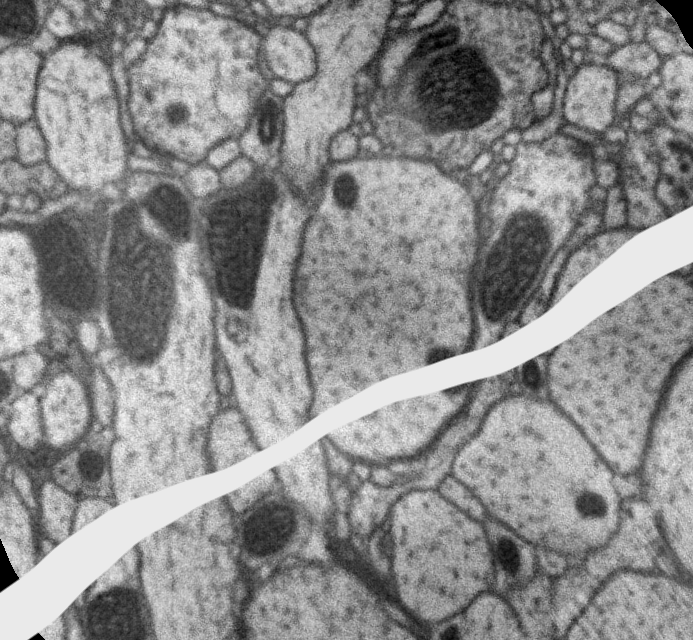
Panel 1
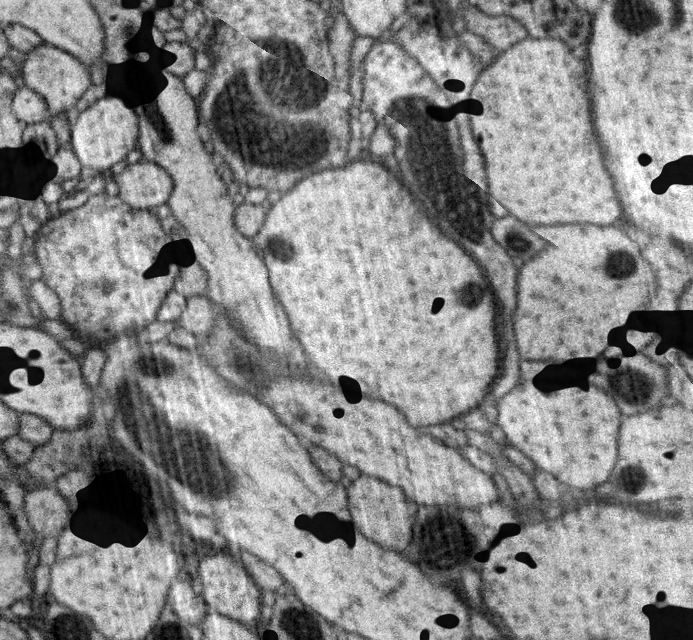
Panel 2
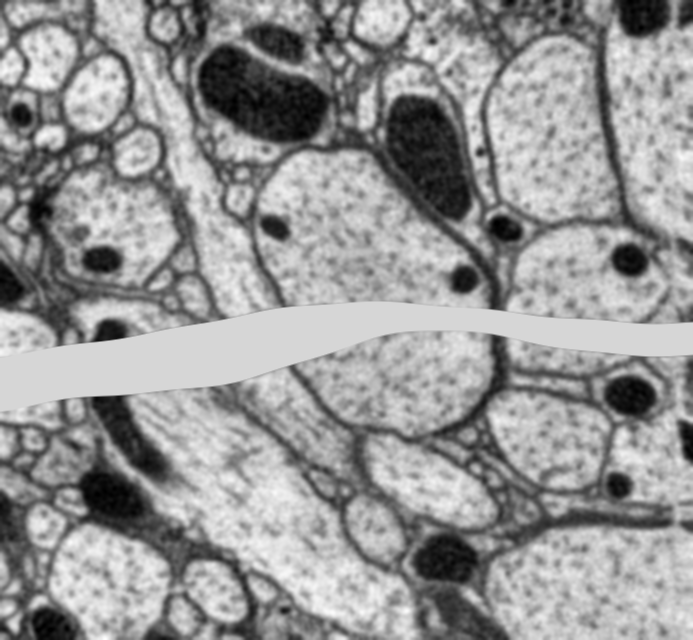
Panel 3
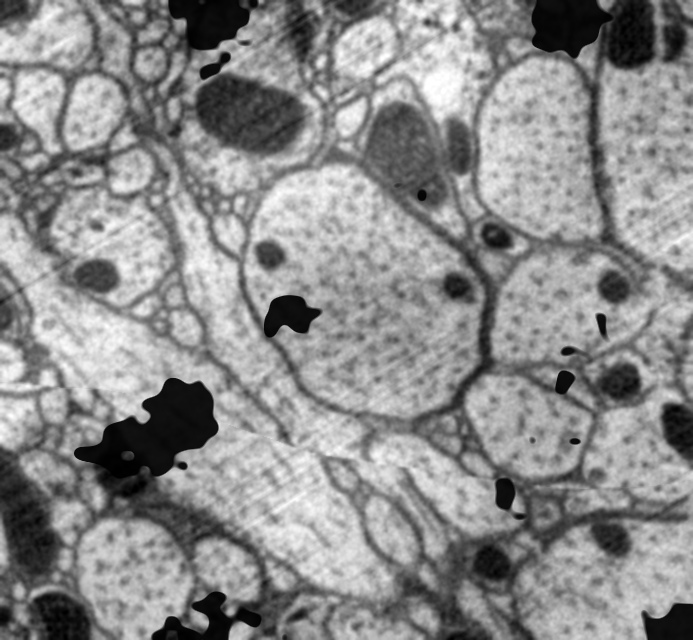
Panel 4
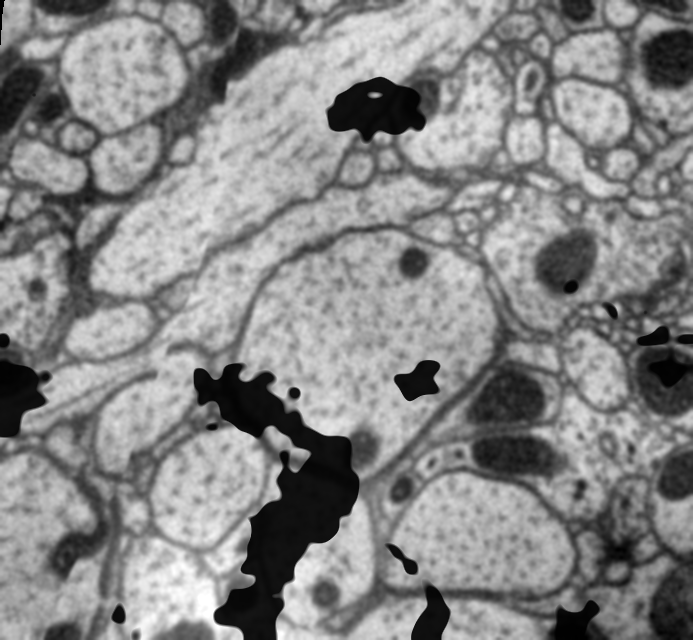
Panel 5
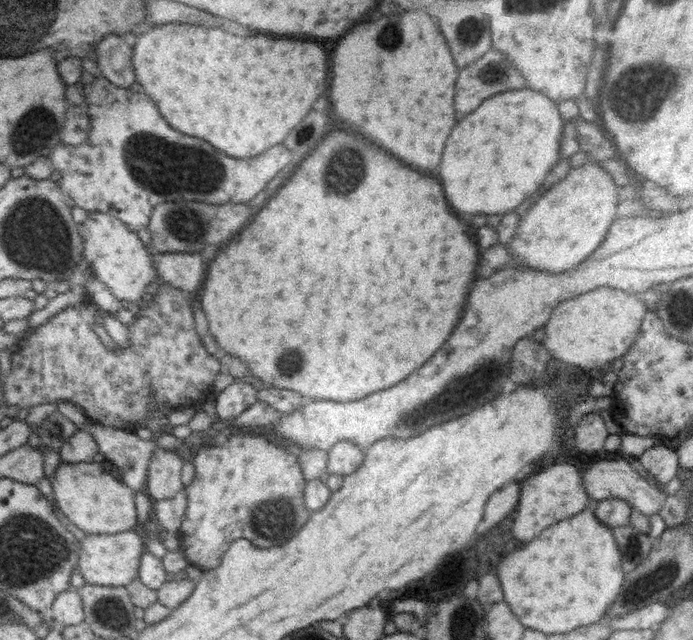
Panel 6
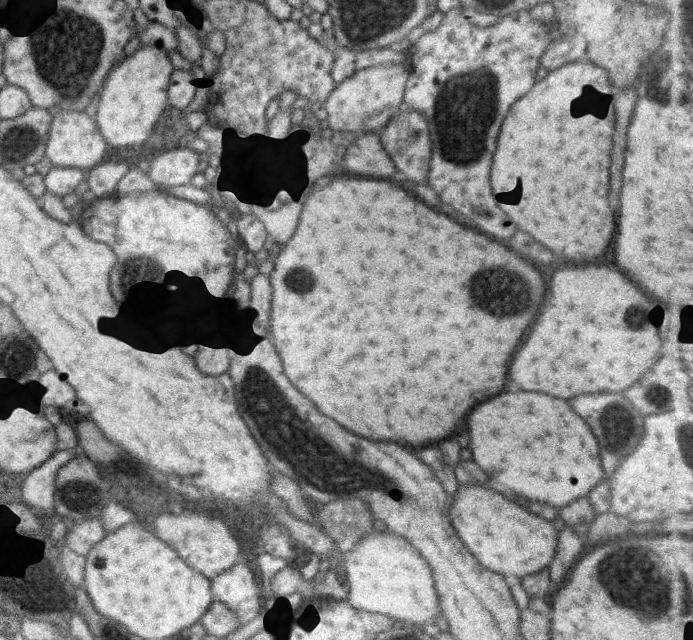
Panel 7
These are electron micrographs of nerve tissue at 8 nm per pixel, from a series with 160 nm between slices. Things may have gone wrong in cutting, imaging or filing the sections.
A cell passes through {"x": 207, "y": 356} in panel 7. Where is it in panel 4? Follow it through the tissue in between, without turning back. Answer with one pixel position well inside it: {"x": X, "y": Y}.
{"x": 185, "y": 326}

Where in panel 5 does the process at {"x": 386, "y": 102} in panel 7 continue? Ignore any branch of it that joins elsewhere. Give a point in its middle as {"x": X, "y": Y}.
{"x": 597, "y": 368}

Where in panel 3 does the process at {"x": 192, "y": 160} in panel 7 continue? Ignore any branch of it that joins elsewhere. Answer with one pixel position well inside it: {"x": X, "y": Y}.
{"x": 137, "y": 154}

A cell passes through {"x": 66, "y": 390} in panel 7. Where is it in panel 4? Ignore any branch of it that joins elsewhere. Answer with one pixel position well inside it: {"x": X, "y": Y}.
{"x": 55, "y": 407}

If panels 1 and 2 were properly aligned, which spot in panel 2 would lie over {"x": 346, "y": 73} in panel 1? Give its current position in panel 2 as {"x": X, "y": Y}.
{"x": 197, "y": 158}

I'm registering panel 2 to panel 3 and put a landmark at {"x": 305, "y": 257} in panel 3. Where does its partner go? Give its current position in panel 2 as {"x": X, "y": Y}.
{"x": 317, "y": 286}

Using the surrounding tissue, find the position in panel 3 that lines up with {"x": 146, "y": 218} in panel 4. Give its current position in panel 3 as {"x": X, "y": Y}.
{"x": 161, "y": 199}

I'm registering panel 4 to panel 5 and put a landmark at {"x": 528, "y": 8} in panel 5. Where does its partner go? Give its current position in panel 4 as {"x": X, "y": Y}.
{"x": 7, "y": 186}

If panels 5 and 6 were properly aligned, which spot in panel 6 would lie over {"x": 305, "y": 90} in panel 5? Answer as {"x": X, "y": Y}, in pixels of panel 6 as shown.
{"x": 383, "y": 540}

